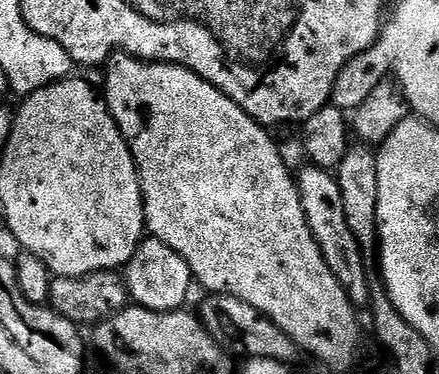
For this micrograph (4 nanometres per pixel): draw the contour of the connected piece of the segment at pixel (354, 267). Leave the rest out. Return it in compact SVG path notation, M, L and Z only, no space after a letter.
M306 166L302 173L300 171L297 173L296 179L306 221L312 230L314 240L320 246L320 254L324 254L324 262L328 262L328 270L332 270L336 282L340 282L351 304L369 305L372 281L370 272L366 269L367 257L356 242L356 234L352 234L352 226L348 226L348 218L344 214L344 198L340 195L337 175L325 168Z

